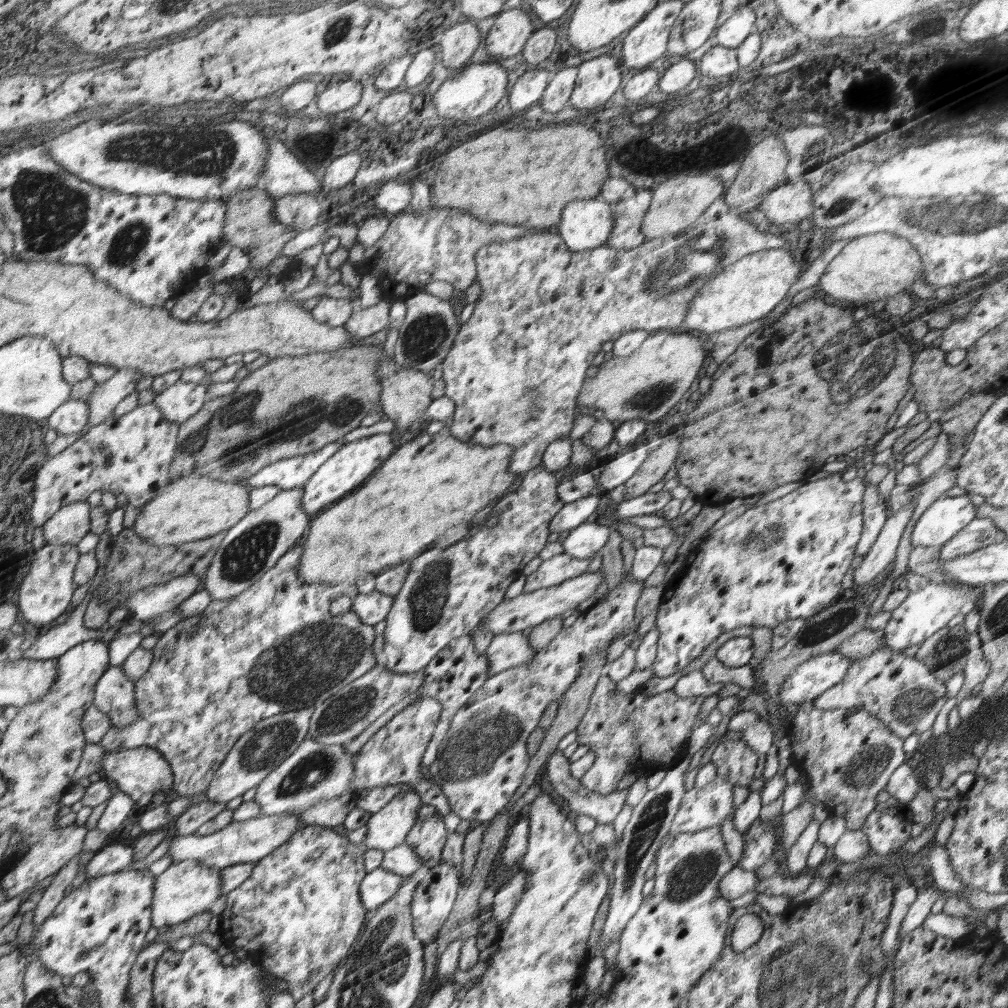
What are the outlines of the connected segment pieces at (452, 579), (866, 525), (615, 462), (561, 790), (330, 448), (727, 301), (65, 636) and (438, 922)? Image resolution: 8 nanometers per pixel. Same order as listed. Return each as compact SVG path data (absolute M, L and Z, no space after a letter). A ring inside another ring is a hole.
M541 462L524 473L517 489L500 499L474 538L440 550L431 546L410 562L406 580L385 618L381 660L392 674L422 670L448 643L470 635L480 620L499 606L510 584L538 557L548 542L551 521L566 506L559 497L560 482L559 475L544 469Z
M869 484L867 494L863 495L863 534L856 548L855 556L866 556L876 542L879 532L882 531L888 518L889 507L886 499L878 490L876 484Z
M640 442L639 445L634 444L634 447L628 452L605 460L604 469L598 476L598 484L600 484L602 492L608 493L616 486L620 486L620 484L631 479L632 475L636 474L636 471L646 462L650 452L650 444Z
M557 749L545 765L546 776L554 787L555 794L560 795L569 803L572 812L591 816L600 824L610 824L625 805L629 788L608 795L594 794L583 787L578 779L573 778L569 770L571 764L560 750Z
M344 439L327 444L319 451L310 454L288 457L264 467L258 474L246 481L250 489L267 487L270 484L281 490L303 487L311 476L344 446Z
M771 249L746 256L727 271L722 272L704 286L703 291L695 296L691 303L682 328L678 332L701 330L714 337L716 332L736 326L745 326L772 312L788 294L788 290L802 276L800 264L788 254L788 251Z
M88 594L66 622L50 628L47 633L36 638L23 652L21 659L59 659L71 648L98 637L111 642L114 637L105 628L91 629L86 626L85 616L92 604L92 596L94 594Z
M440 862L440 864L430 869L430 872L416 887L413 903L414 931L424 946L436 940L438 930L442 930L443 924L450 918L451 911L454 910L455 900L458 898L459 878L460 875L454 865Z

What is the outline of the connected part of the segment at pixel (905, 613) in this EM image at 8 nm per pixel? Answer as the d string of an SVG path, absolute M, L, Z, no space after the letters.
M930 581L924 588L911 592L902 604L899 604L891 613L888 625L884 628L886 648L894 651L903 651L914 644L920 644L930 638L935 632L942 630L957 614L968 614L979 607L984 596L982 585L966 584L950 585L946 582Z

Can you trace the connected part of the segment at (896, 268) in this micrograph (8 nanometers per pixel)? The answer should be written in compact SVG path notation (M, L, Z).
M886 232L868 233L842 248L842 252L828 264L819 286L833 301L871 304L896 293L910 292L916 280L921 279L924 266L918 250L908 240Z

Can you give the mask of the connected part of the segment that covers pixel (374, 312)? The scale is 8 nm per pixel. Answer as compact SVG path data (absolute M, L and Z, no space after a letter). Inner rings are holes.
M384 301L375 306L370 306L370 308L356 307L351 319L343 327L358 340L365 336L375 335L376 332L389 327L390 308L390 304Z

